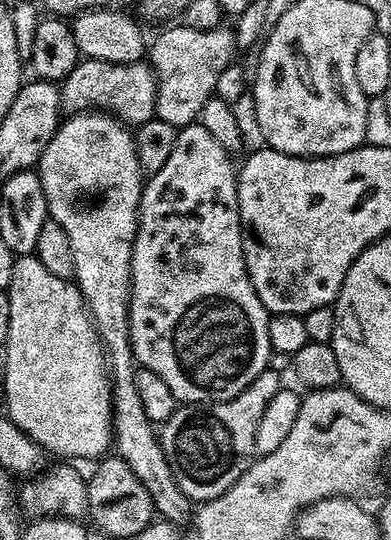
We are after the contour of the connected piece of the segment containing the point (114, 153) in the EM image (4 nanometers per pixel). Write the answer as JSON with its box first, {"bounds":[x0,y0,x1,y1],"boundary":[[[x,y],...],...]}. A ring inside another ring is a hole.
{"bounds":[35,109,191,520],"boundary":[[[100,109],[73,113],[68,118],[50,137],[35,170],[47,197],[49,217],[67,233],[67,241],[71,241],[71,257],[75,261],[73,279],[85,298],[85,308],[105,348],[113,388],[115,451],[117,447],[119,458],[127,461],[135,477],[143,481],[143,489],[151,493],[154,512],[162,520],[188,520],[191,500],[175,481],[161,447],[158,428],[147,417],[135,382],[135,360],[129,336],[129,294],[131,253],[143,188],[135,135],[122,120]]]}

